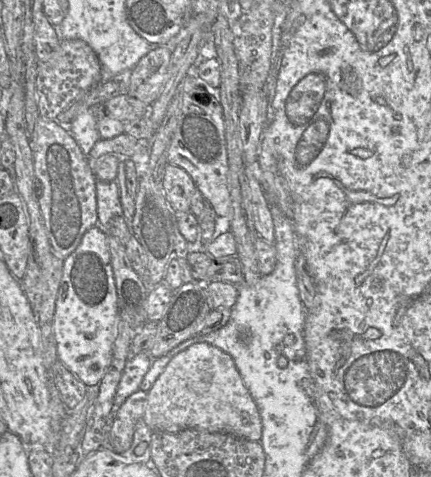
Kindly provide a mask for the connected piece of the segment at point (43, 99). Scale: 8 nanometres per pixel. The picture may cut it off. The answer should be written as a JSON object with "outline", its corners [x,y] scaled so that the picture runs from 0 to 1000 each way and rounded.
{"outline":[[[142,82],[135,103],[102,130],[88,128],[84,203],[93,245],[130,252],[167,214],[232,172],[234,134],[216,103],[193,84]]]}

